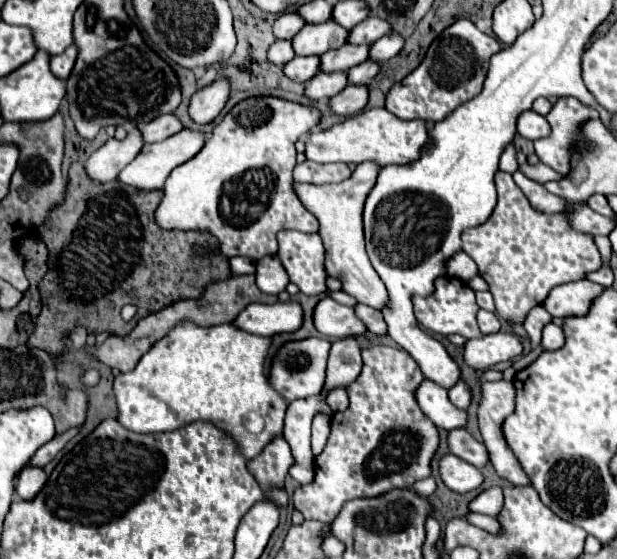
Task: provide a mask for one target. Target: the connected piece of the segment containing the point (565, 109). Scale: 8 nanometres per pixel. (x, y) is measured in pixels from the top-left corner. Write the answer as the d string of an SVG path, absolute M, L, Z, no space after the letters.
M560 97L546 115L552 129L550 137L536 141L536 145L540 145L540 161L556 169L560 175L566 175L570 169L570 145L582 141L578 129L586 119L594 117L598 117L596 109L578 103L574 97Z

